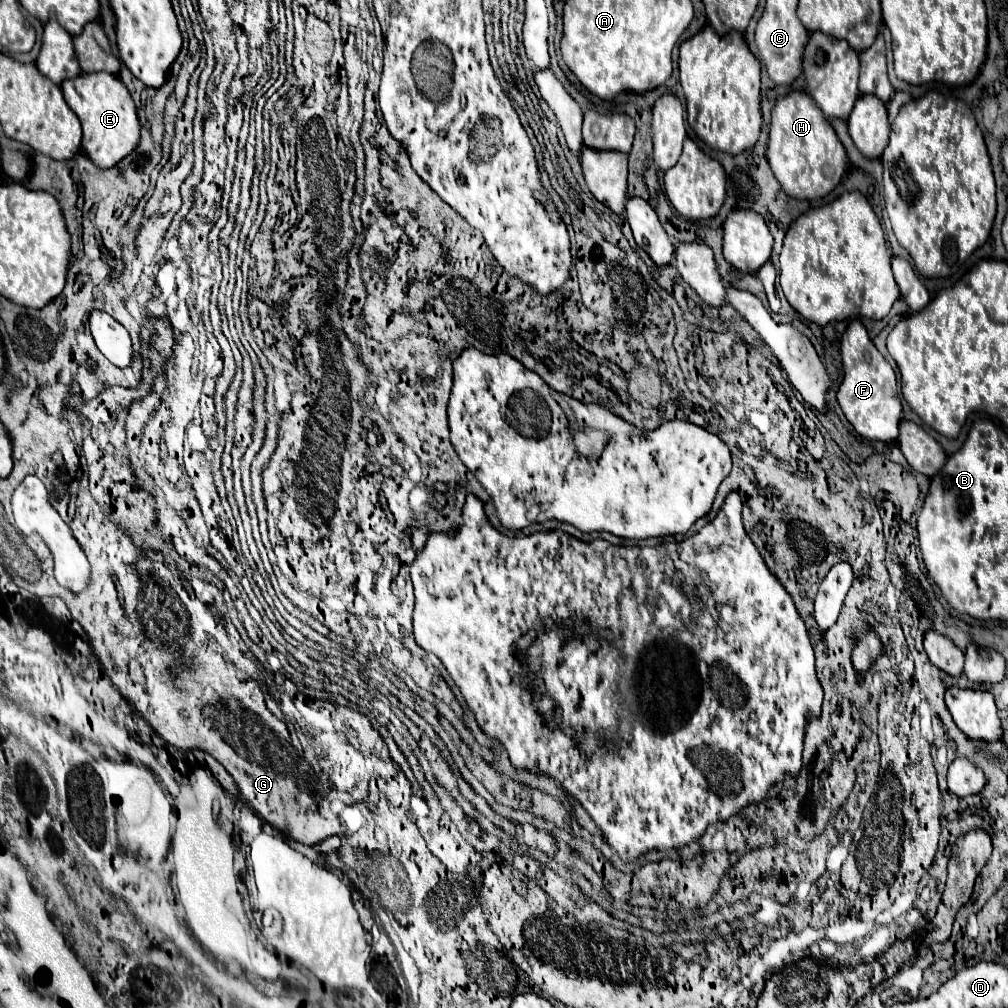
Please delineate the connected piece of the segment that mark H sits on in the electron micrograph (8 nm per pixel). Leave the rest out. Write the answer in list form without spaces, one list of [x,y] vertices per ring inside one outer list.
[[[791,91],[777,99],[771,111],[767,161],[781,189],[795,199],[825,197],[835,189],[849,165],[847,153],[831,123],[821,115],[815,101],[805,91]]]

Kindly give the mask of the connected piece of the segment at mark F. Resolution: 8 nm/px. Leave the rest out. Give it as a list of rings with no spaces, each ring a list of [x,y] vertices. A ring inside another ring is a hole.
[[[853,319],[841,339],[841,363],[843,363],[843,381],[837,389],[837,403],[843,409],[847,421],[853,429],[877,441],[897,439],[897,425],[901,421],[901,399],[897,389],[897,375],[893,367],[883,359],[875,349],[873,341],[867,335],[867,329],[859,319]],[[869,353],[869,359],[865,357]]]

